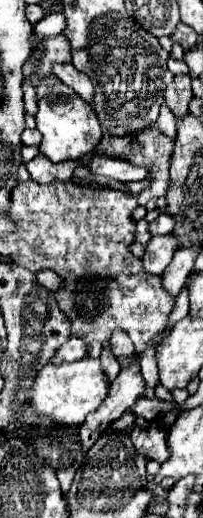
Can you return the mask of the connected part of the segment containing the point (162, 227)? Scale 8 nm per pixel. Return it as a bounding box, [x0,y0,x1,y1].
[148,212,174,236]

